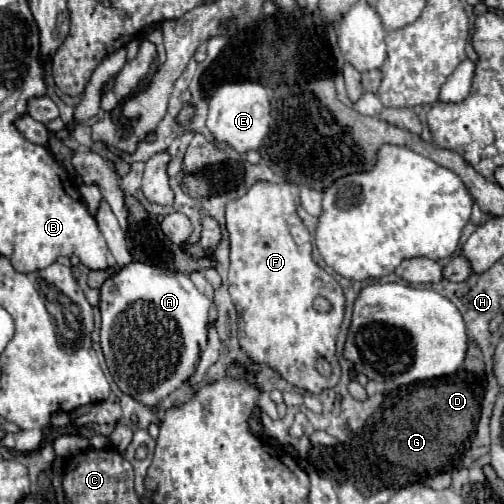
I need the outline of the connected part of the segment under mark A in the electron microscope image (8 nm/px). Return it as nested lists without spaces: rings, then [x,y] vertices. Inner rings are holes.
[[[134,261],[108,277],[100,289],[100,313],[104,319],[100,345],[116,385],[144,405],[156,405],[160,399],[178,389],[188,377],[192,377],[202,353],[200,339],[206,335],[210,303],[212,299],[196,289],[188,273],[166,271],[156,265]]]

